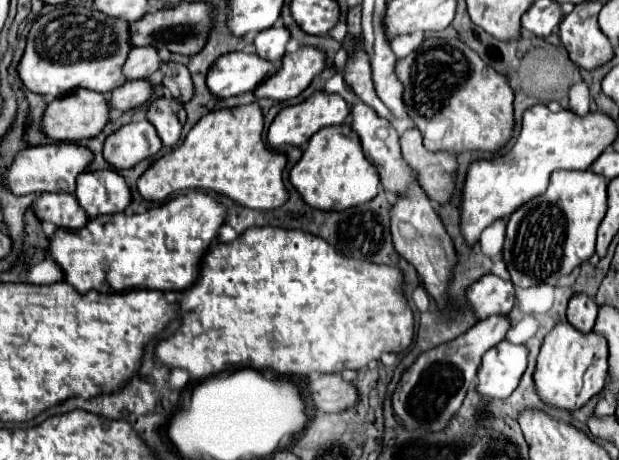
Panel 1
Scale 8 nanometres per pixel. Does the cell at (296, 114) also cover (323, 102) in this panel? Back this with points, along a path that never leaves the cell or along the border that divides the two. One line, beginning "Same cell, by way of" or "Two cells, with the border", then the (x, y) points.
Same cell, by way of (309, 108)

